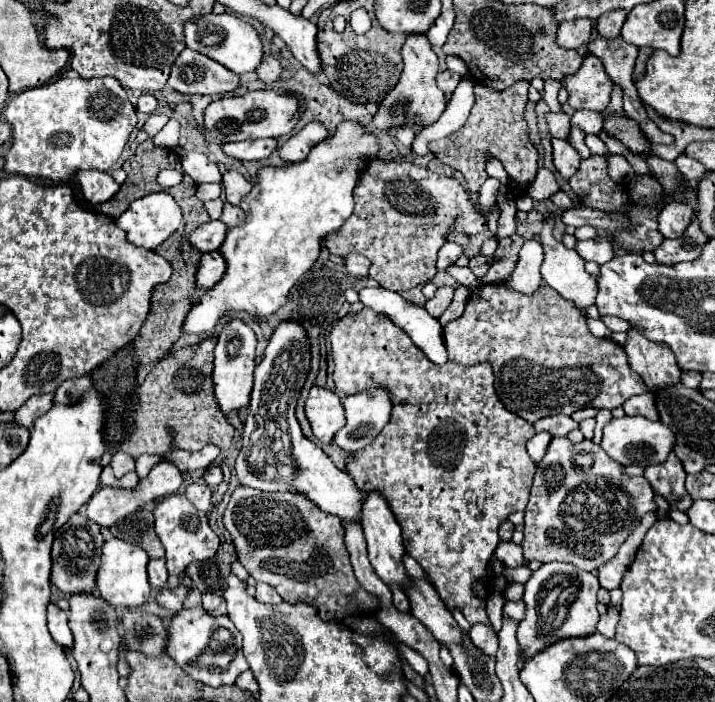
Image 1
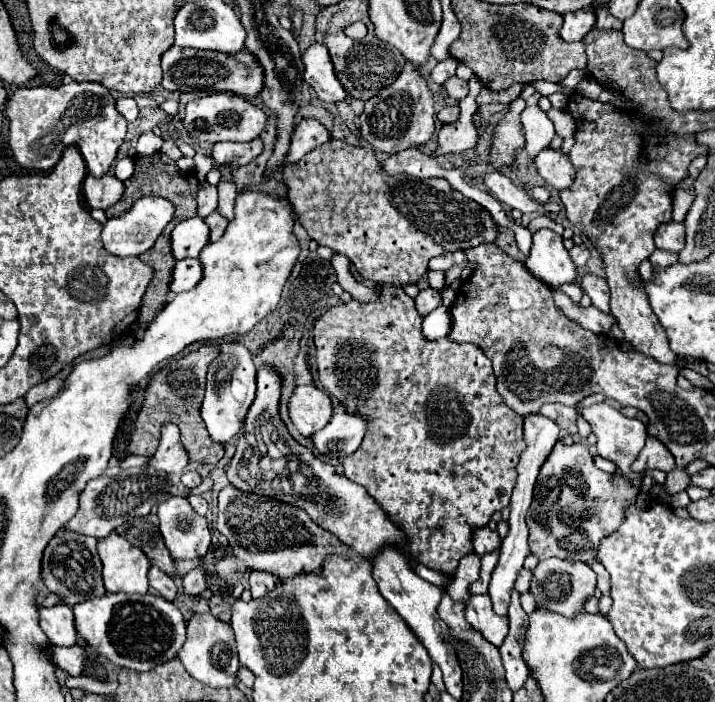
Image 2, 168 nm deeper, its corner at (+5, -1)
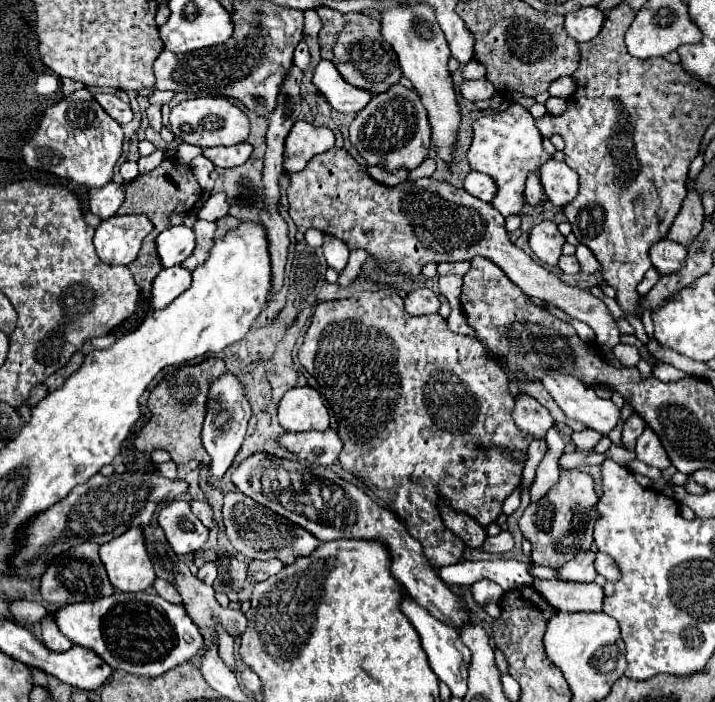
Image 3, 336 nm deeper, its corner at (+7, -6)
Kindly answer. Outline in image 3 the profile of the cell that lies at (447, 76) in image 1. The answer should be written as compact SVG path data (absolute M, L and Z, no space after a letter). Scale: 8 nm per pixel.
M469 80L469 82L463 82L459 86L459 92L465 100L471 100L471 102L477 102L477 100L487 100L487 98L493 98L495 96L495 88L489 86L489 82L483 80Z

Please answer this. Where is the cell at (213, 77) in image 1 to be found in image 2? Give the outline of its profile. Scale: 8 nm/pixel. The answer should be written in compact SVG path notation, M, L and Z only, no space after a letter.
M169 47L161 57L163 81L161 87L167 91L195 91L195 93L213 93L213 91L229 91L241 97L255 97L263 89L261 67L257 65L257 57L251 55L245 47L235 53L219 53L219 51L201 51L201 49L183 49L183 47Z

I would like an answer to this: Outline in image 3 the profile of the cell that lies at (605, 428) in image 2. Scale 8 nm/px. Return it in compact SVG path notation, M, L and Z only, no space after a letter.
M547 374L543 386L567 418L579 420L599 434L609 434L619 424L619 408L611 400L597 398L591 386L581 386L575 378L561 374Z

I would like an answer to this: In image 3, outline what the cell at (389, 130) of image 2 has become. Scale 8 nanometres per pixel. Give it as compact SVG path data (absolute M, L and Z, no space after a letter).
M393 84L385 94L373 96L371 102L361 112L357 112L349 126L349 138L359 154L367 160L367 164L383 164L389 170L401 166L413 170L427 158L431 126L421 98L405 86Z

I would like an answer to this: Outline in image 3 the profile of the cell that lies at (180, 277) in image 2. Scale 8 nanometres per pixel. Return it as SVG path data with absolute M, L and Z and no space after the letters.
M171 266L163 268L157 278L153 280L151 290L151 306L153 308L165 308L171 304L177 296L181 296L191 286L191 272L183 266Z

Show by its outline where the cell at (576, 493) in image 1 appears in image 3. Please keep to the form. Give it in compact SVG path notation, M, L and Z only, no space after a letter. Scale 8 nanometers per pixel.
M559 468L557 484L551 486L541 500L531 502L519 520L519 530L533 546L533 564L559 568L571 558L575 558L575 554L587 552L593 544L593 528L599 518L595 510L597 502L599 496L595 492L595 480L591 474Z

